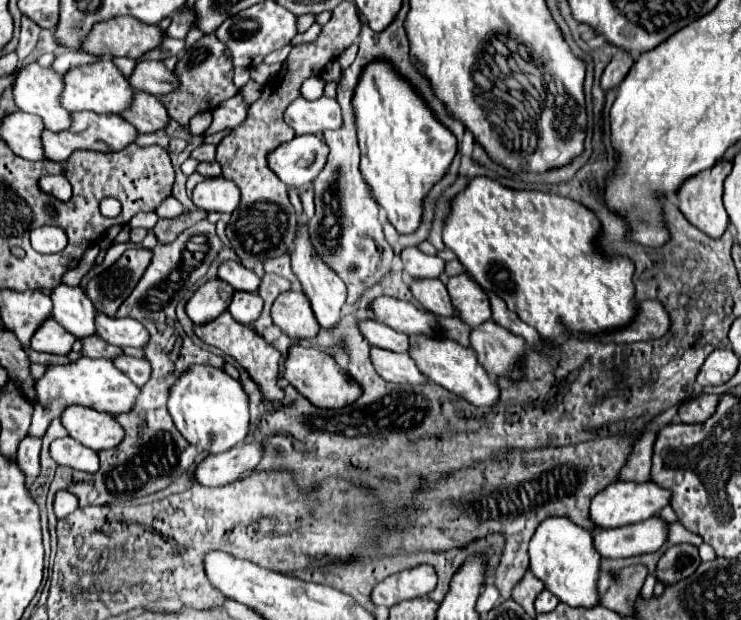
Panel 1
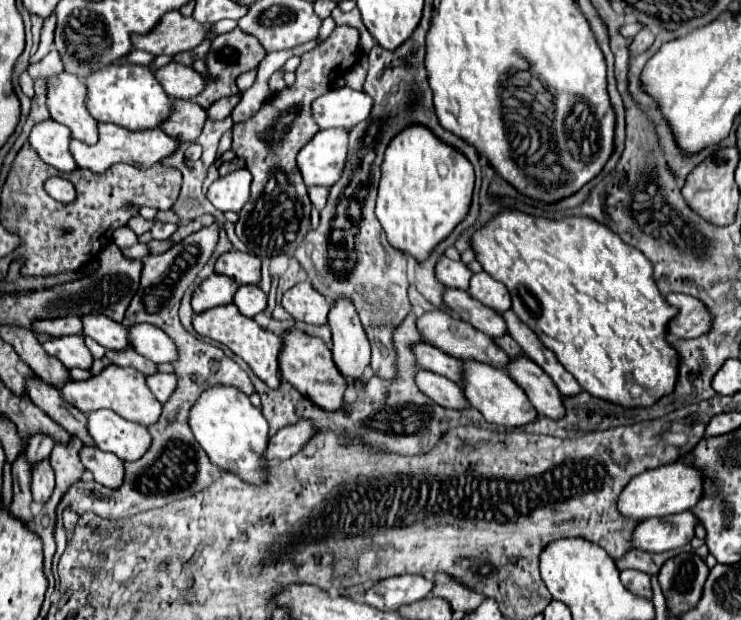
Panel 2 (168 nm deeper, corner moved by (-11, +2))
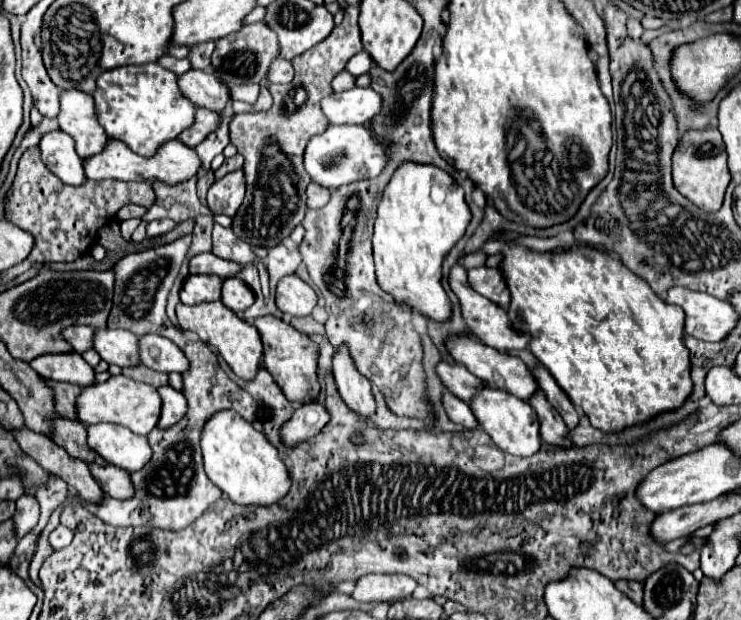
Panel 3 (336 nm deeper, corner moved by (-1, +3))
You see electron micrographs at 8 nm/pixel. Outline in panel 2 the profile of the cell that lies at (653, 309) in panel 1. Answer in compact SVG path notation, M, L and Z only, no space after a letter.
M669 294L667 302L677 308L677 316L667 326L669 336L697 338L711 328L709 310L697 298L687 294Z

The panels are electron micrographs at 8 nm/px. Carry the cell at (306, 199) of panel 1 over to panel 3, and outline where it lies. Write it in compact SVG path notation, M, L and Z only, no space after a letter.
M311 183L307 187L307 207L309 209L323 207L329 201L329 197L331 197L331 191L325 189L325 187L321 187L321 185L317 185L317 183Z

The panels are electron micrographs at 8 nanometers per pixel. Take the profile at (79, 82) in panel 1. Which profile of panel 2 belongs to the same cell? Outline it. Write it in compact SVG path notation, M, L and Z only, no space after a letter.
M129 62L111 64L103 70L95 70L87 74L87 110L97 122L113 122L125 126L129 130L145 130L157 128L171 110L171 98L159 86L155 74L147 66L137 66Z

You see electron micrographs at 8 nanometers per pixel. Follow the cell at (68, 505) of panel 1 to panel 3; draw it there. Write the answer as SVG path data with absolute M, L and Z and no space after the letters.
M59 525L59 527L49 535L49 545L57 551L57 549L67 547L67 545L71 543L71 539L73 539L73 533L71 533L67 527Z

